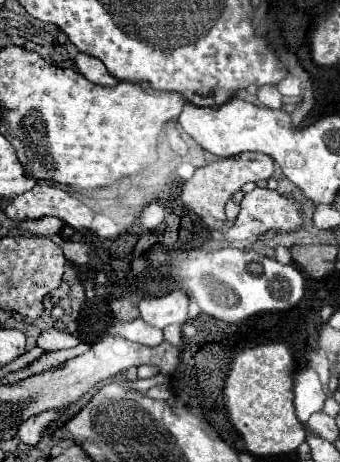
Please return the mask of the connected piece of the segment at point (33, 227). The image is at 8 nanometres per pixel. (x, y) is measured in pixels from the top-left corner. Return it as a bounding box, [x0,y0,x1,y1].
[17,218,63,236]

